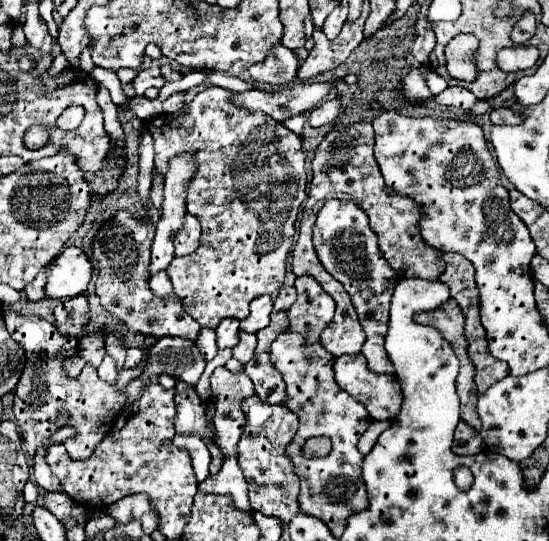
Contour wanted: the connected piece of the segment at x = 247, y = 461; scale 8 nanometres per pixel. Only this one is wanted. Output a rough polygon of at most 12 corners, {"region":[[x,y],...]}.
{"region":[[245,399],[239,467],[251,509],[287,523],[299,477],[287,445],[299,419]]}

